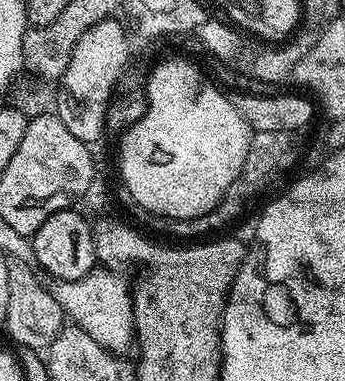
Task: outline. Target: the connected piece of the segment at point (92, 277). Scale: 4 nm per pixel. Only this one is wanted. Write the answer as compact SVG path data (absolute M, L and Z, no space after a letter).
M97 267L77 281L56 281L50 289L65 318L113 355L121 355L134 345L130 281L120 273L112 267Z

